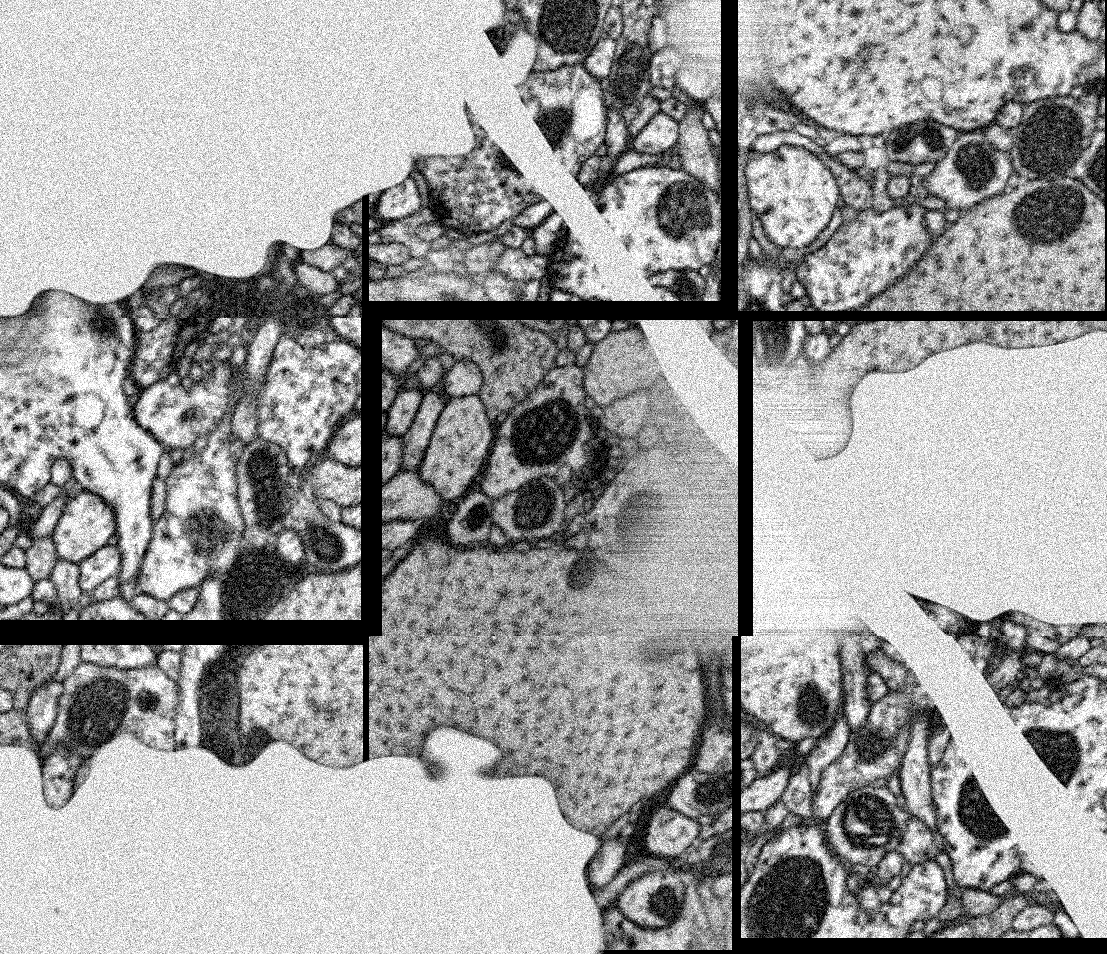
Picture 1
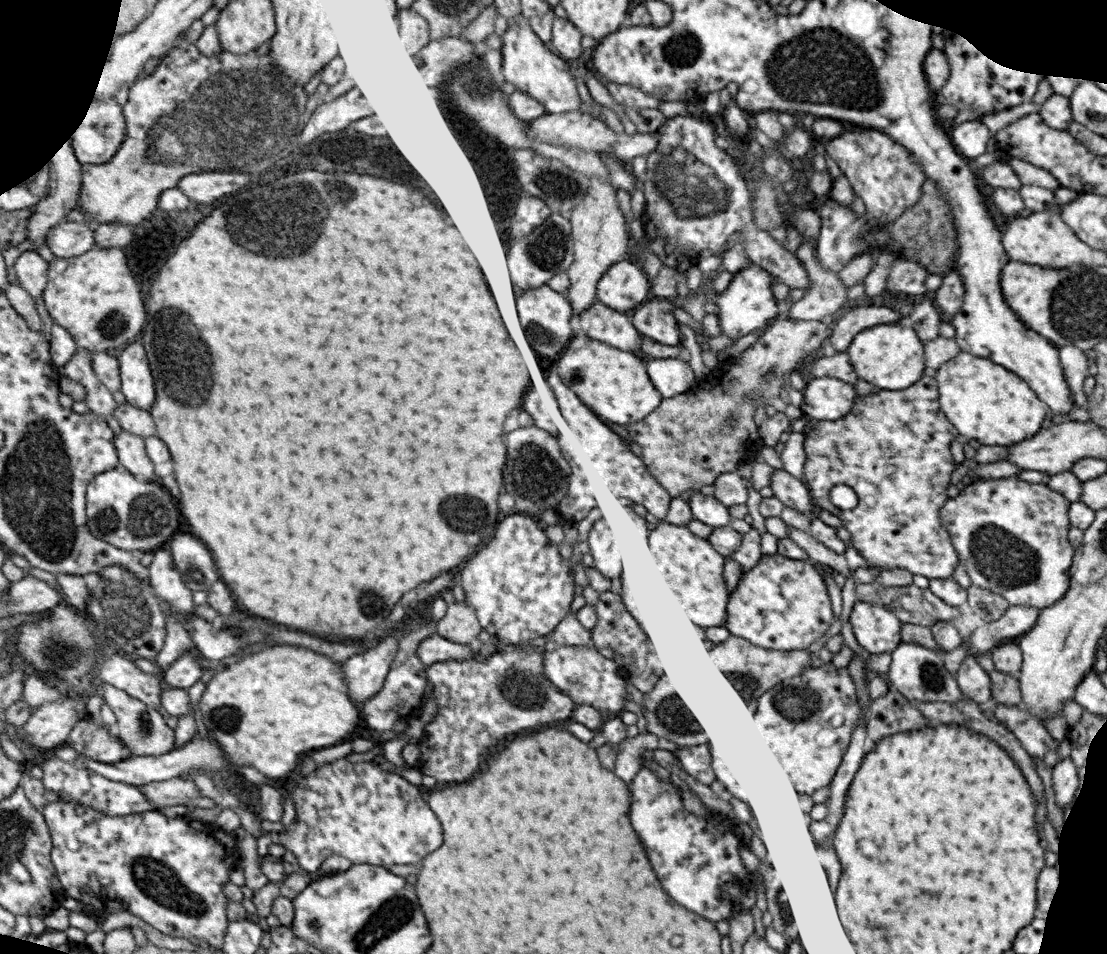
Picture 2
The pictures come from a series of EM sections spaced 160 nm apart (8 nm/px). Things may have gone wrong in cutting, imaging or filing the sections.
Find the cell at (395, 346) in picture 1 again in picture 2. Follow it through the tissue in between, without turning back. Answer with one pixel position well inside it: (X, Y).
(747, 304)

